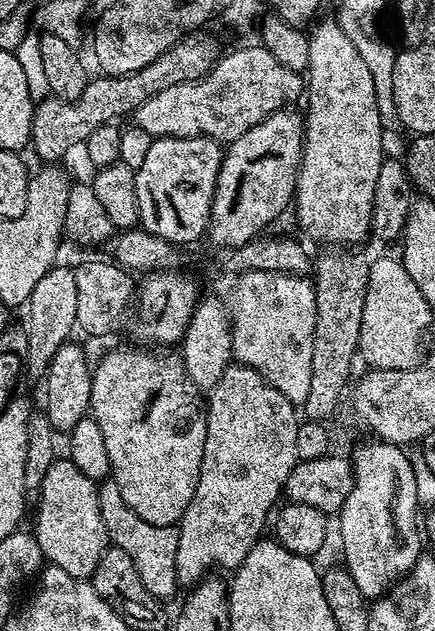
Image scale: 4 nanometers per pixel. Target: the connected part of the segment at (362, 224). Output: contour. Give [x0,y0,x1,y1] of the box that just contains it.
[294,19,386,247]

